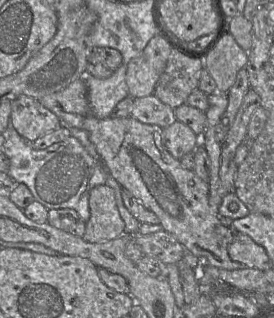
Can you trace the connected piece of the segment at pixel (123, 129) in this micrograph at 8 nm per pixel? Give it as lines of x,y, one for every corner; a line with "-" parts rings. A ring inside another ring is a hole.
79,78
64,89
39,99
40,103
60,120
61,126
77,128
88,133
103,166
121,186
152,211
159,219
162,229
174,236
187,252
199,258
202,266
226,270
244,269
242,263
230,259
228,246
234,230
224,226
220,216
209,203
209,184
193,170
183,168
165,148
163,129
157,125
144,124
135,118
96,118
90,111
88,90
84,79

